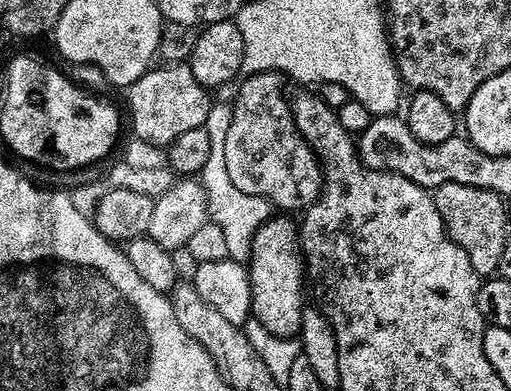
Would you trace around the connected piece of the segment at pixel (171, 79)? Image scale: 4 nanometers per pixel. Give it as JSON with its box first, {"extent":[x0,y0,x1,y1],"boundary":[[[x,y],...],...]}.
{"extent":[128,64,211,147],"boundary":[[[161,64],[159,68],[150,68],[139,80],[135,80],[132,86],[128,87],[129,114],[133,117],[133,130],[145,142],[153,146],[168,147],[183,132],[191,132],[191,128],[204,126],[207,120],[208,110],[211,105],[210,91],[191,76],[191,68],[187,64]]]}

